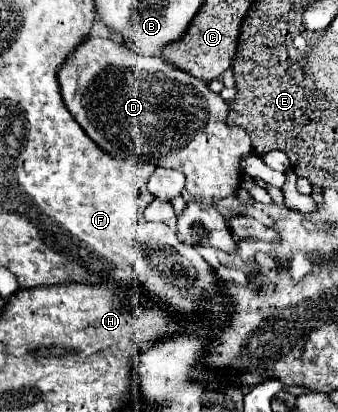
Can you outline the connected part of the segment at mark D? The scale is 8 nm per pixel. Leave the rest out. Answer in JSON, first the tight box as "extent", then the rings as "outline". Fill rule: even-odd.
{"extent":[57,35,251,199],"outline":[[[89,35],[89,39],[85,39],[85,43],[81,43],[81,47],[77,47],[77,51],[73,51],[73,55],[69,55],[69,59],[65,59],[65,63],[59,67],[57,71],[59,75],[59,87],[61,87],[61,97],[65,107],[69,109],[69,113],[73,115],[73,119],[85,129],[85,133],[109,155],[117,157],[117,159],[127,159],[127,157],[145,157],[145,161],[151,161],[155,165],[161,167],[169,167],[169,169],[181,169],[187,177],[187,191],[197,197],[197,199],[221,199],[227,195],[235,193],[235,187],[239,185],[239,157],[245,157],[251,153],[251,139],[249,135],[241,129],[241,127],[229,127],[225,123],[227,113],[229,113],[229,105],[227,101],[223,101],[219,95],[209,91],[209,85],[203,83],[201,79],[195,79],[183,71],[177,71],[173,65],[165,63],[159,57],[143,57],[137,55],[133,51],[129,51],[127,45],[113,41],[111,37],[95,37]]]}

